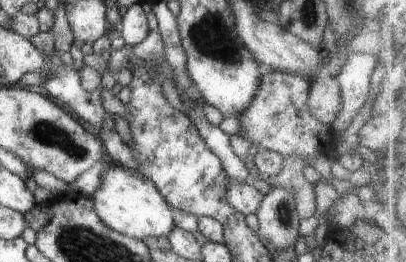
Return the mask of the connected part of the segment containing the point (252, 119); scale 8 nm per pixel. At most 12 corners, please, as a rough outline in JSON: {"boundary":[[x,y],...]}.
{"boundary":[[270,69],[238,135],[283,157],[324,154],[331,126],[309,111],[310,82]]}

